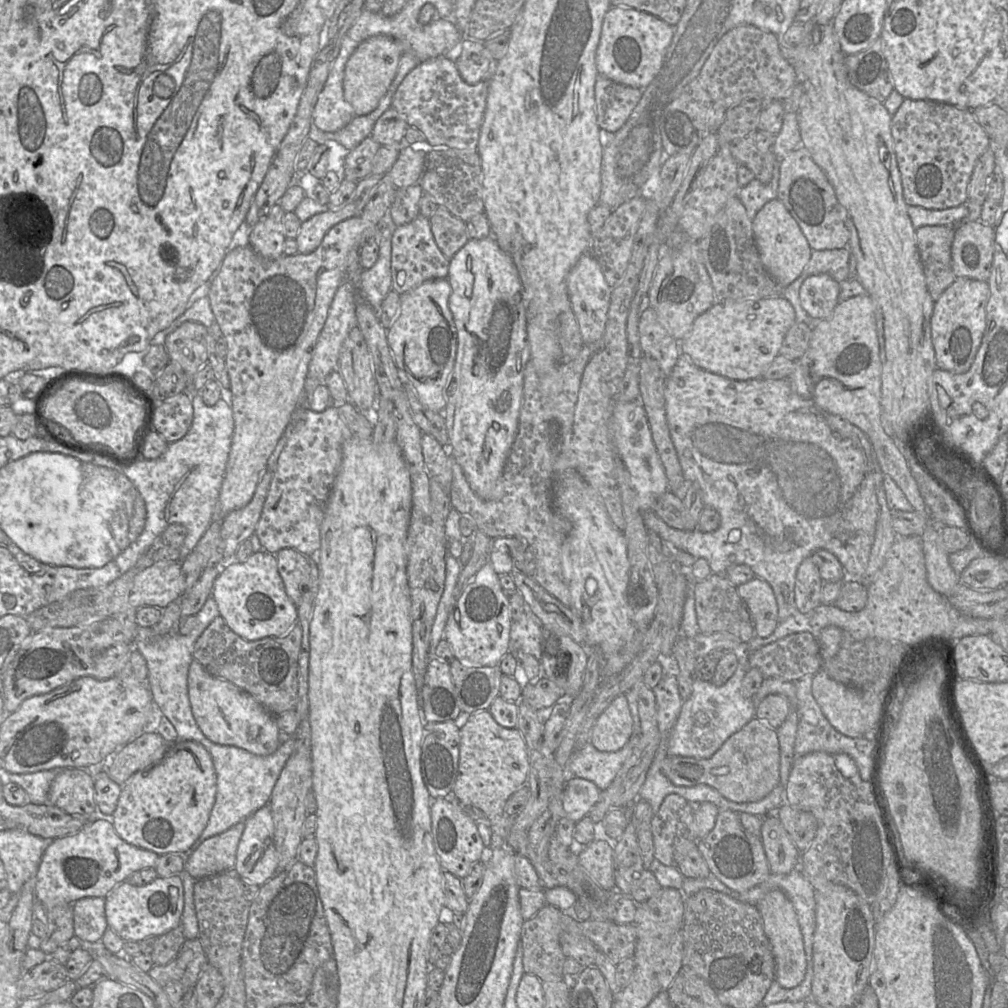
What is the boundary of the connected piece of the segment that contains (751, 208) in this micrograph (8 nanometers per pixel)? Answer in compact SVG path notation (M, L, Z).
M776 162L770 182L762 183L757 178L751 180L738 191L738 197L743 203L747 216L753 220L757 212L770 200L778 198L780 178L780 163Z

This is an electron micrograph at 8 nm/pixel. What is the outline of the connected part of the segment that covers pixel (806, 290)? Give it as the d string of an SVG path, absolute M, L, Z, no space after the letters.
M811 275L800 287L800 303L811 318L825 319L831 316L839 303L839 292L840 283L830 275Z

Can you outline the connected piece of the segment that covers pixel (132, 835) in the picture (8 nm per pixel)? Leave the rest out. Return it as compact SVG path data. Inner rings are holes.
M195 741L168 743L156 760L121 786L111 822L116 833L131 845L158 855L186 855L207 826L216 792L217 776L209 752Z

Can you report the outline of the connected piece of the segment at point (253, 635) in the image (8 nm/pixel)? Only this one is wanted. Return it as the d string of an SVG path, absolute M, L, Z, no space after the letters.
M264 550L252 553L243 562L226 561L213 583L211 598L215 600L219 616L224 619L228 627L247 641L269 636L282 636L297 623L297 607L285 592L283 581L277 569L276 556Z

